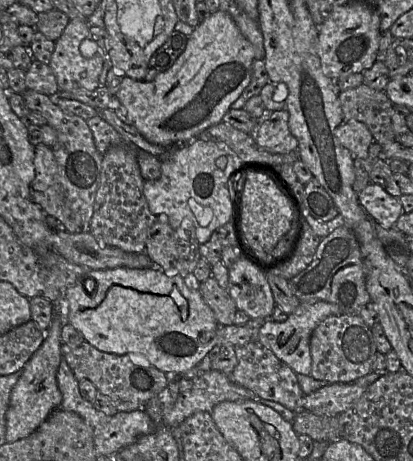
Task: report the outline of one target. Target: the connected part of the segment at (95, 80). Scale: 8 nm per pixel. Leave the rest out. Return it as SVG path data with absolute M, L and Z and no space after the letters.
M70 19L62 35L55 41L55 48L49 66L56 77L60 91L92 91L100 86L99 76L104 64L102 53L98 50L94 56L86 58L81 55L79 50L81 42L89 35L91 35L89 33L89 24L86 21Z

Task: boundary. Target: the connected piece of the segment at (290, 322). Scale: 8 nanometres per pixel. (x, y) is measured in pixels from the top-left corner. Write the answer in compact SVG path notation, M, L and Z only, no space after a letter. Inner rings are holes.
M316 301L314 303L300 302L297 309L284 322L267 319L260 328L258 341L270 349L281 361L287 364L296 374L310 375L312 359L310 353L310 338L317 325L331 315L343 314L335 304Z

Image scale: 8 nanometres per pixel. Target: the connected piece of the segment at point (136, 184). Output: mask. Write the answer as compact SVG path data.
M113 146L103 155L100 181L89 226L89 232L102 244L126 252L145 252L148 232L157 216L150 211L144 196L144 181L136 150L132 146Z

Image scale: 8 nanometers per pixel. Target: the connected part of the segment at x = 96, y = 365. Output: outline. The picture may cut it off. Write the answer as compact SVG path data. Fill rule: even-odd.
M87 341L81 345L70 348L63 343L63 358L72 370L75 378L80 381L81 379L90 380L94 386L108 396L118 411L129 412L138 409L143 409L144 405L152 398L159 395L168 386L168 375L175 373L164 373L149 363L142 356L130 355L117 355L98 350Z

